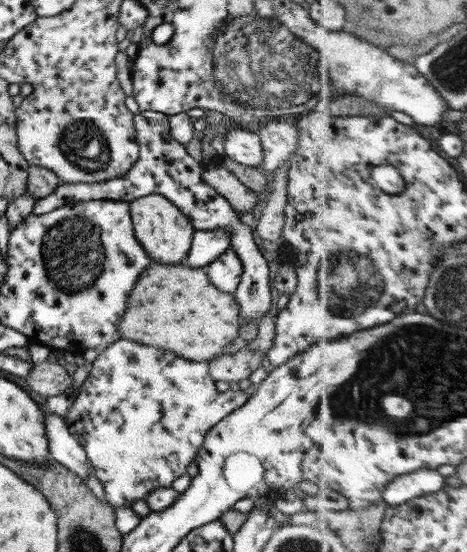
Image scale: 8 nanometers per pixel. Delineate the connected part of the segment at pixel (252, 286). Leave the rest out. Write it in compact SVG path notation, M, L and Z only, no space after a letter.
M139 111L132 118L135 128L135 138L139 152L137 160L129 171L120 177L99 183L59 183L53 192L45 198L39 198L33 203L32 216L40 216L52 212L63 204L71 202L87 202L87 200L119 200L131 202L135 198L157 194L173 203L175 207L187 216L194 231L226 232L231 250L242 264L242 274L236 290L232 293L235 303L239 305L239 324L243 319L260 318L269 310L269 272L267 262L260 254L259 248L253 241L254 233L245 222L238 218L229 203L217 194L206 182L203 182L201 171L203 165L195 161L185 152L185 146L175 142L169 134L167 124L169 115L161 112Z

